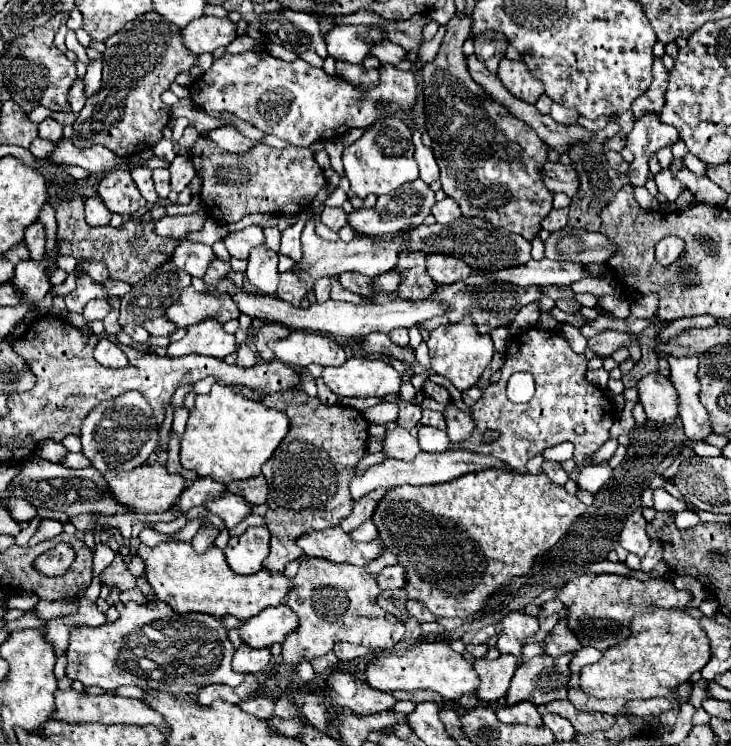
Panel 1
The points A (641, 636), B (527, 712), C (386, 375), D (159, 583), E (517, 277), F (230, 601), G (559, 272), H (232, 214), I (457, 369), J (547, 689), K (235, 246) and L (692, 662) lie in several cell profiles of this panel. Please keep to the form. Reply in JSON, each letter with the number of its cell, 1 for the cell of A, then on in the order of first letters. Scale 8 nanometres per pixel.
{"A":1,"B":2,"C":3,"D":4,"E":5,"F":4,"G":5,"H":6,"I":7,"J":8,"K":9,"L":1}

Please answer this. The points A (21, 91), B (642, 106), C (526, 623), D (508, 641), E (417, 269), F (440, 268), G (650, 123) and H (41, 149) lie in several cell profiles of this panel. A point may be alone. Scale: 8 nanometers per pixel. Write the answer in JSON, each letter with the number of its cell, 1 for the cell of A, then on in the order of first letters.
{"A":1,"B":2,"C":3,"D":3,"E":4,"F":5,"G":6,"H":7}

